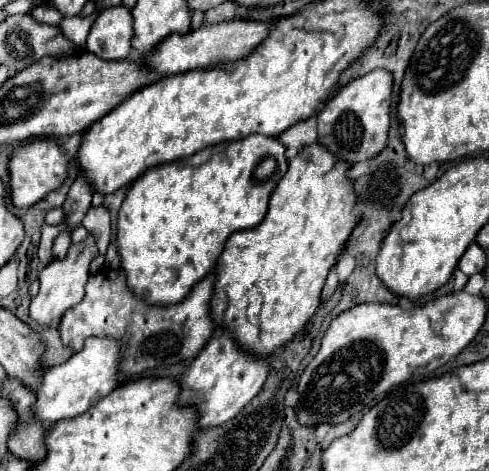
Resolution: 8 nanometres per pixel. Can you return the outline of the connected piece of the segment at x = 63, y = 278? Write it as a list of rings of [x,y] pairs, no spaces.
[[[88,233],[88,237],[82,243],[72,243],[68,249],[68,255],[64,259],[54,259],[50,265],[46,265],[40,271],[40,289],[38,295],[30,303],[30,317],[42,325],[56,325],[64,311],[76,305],[84,297],[84,287],[90,277],[90,263],[98,255],[96,237],[94,233]]]

